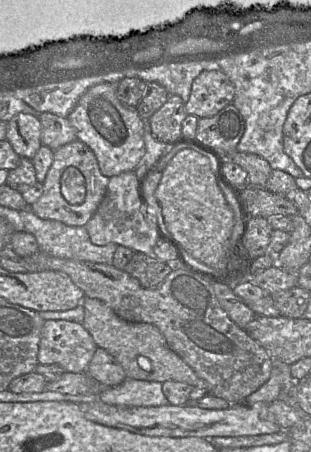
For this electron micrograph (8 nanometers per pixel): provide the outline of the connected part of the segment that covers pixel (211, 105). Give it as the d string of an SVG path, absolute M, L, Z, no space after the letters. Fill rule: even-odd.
M219 70L203 71L192 83L185 111L197 118L212 117L231 104L234 96L234 86L226 74Z

